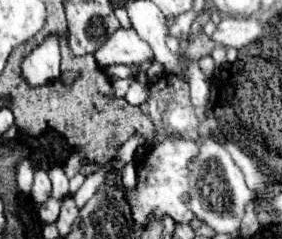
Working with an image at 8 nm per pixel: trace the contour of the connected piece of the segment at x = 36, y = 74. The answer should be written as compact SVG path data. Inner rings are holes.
M50 34L22 60L22 78L30 88L50 84L60 74L60 36Z

